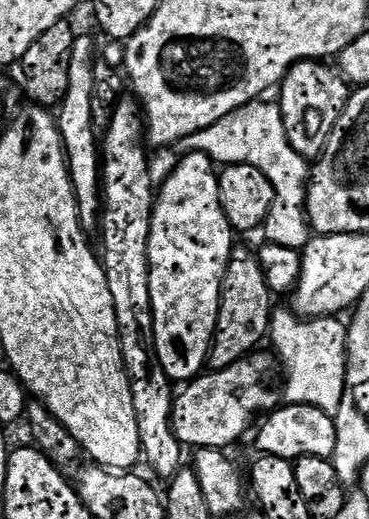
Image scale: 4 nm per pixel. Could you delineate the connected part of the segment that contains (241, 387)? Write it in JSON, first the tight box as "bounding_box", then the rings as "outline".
{"bounding_box":[173,351,280,450],"outline":[[[255,351],[249,357],[243,357],[241,361],[232,363],[226,369],[217,371],[206,371],[194,378],[185,386],[182,394],[180,392],[174,397],[173,431],[183,446],[194,445],[195,450],[200,449],[221,449],[225,450],[226,445],[238,441],[246,433],[246,428],[254,421],[257,413],[269,414],[280,405],[278,393],[274,388],[280,385],[280,361],[272,352],[262,353]]]}

